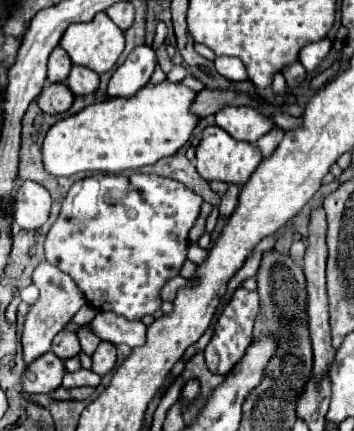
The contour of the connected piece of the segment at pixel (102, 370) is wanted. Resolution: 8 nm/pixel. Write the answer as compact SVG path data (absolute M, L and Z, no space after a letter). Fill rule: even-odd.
M101 342L99 346L97 346L97 350L93 352L93 366L91 366L91 370L95 372L95 374L99 374L99 376L103 376L103 374L107 374L109 370L113 370L113 366L115 366L115 346L111 344L111 342Z

